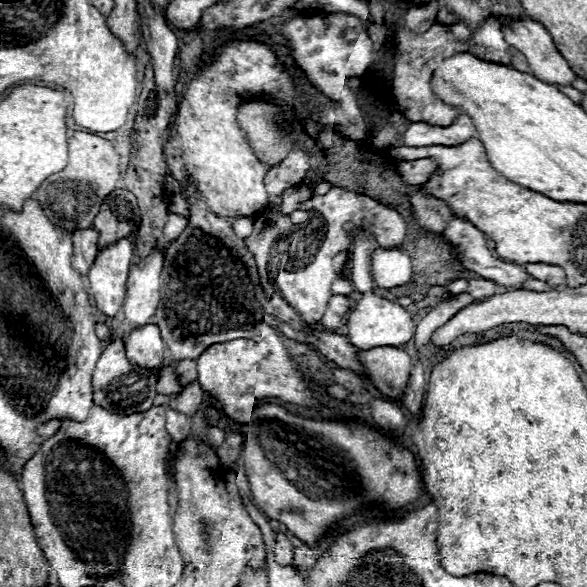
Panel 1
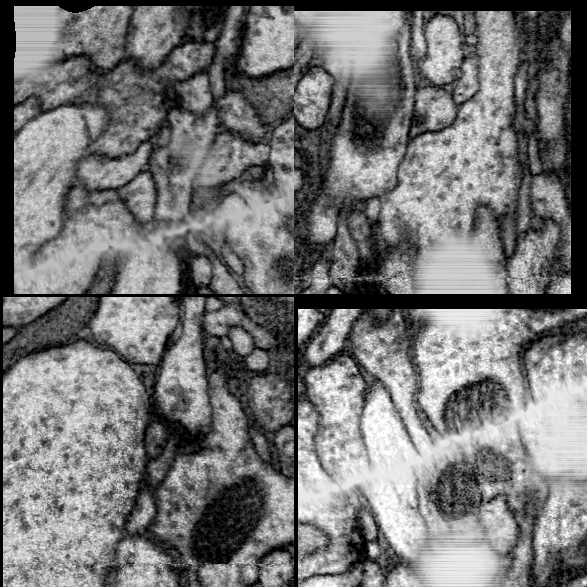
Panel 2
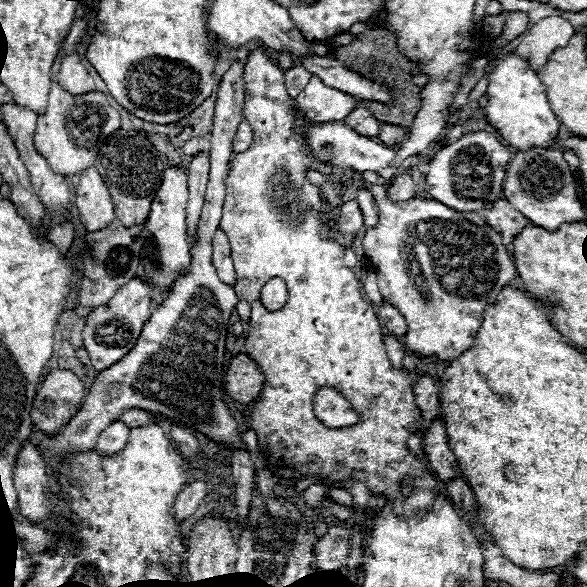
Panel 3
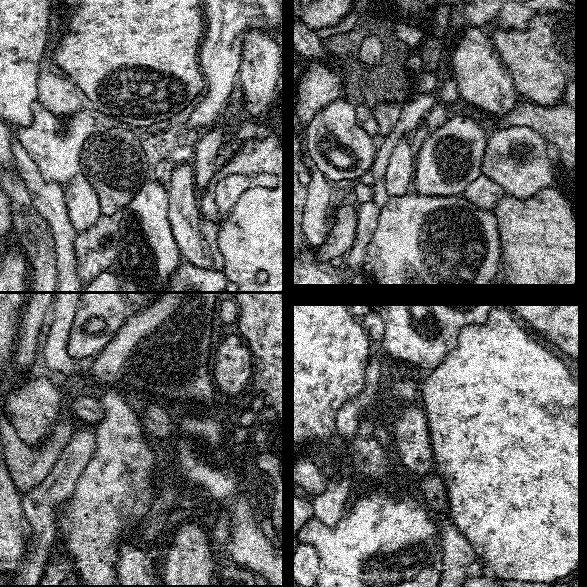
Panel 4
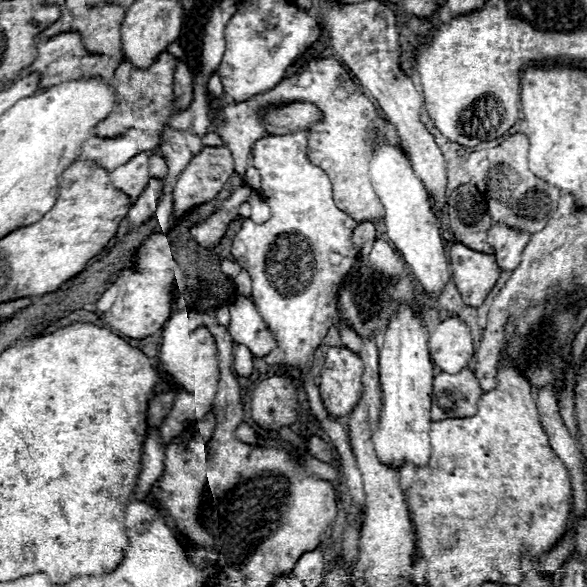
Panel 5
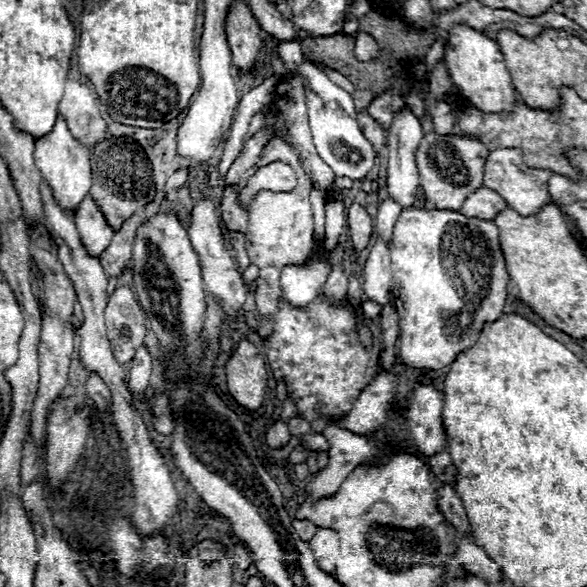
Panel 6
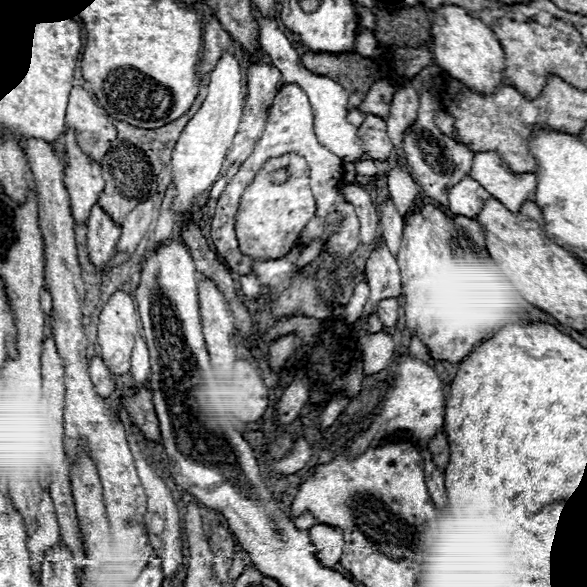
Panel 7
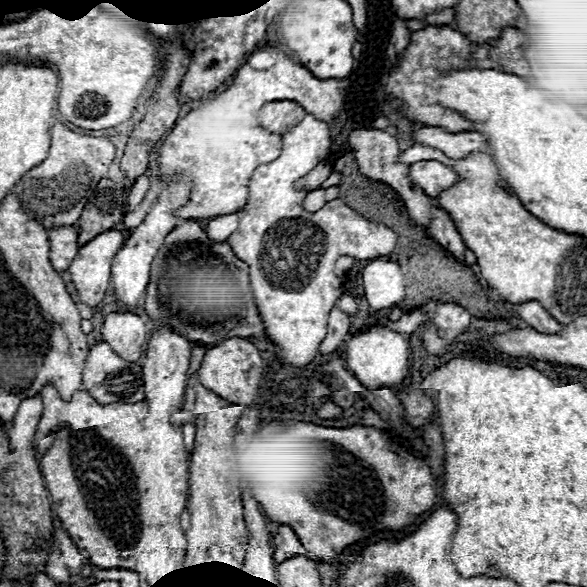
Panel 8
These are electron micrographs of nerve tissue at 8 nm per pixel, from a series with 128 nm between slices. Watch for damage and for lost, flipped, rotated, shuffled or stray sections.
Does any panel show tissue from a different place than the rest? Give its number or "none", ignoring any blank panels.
none

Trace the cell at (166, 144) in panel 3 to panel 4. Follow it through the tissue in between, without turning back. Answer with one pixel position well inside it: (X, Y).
(163, 174)

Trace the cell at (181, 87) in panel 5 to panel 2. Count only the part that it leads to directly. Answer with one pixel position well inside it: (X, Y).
(193, 94)

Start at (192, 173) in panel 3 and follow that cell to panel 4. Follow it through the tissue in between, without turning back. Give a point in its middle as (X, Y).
(184, 215)

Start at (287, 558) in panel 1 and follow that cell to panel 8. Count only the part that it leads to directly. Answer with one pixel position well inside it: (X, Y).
(287, 546)

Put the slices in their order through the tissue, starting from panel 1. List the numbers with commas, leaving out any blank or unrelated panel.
1, 8, 5, 2, 7, 6, 4, 3

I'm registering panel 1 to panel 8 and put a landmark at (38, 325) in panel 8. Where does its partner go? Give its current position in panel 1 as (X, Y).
(60, 333)

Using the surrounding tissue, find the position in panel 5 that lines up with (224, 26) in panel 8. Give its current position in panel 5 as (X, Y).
(368, 28)

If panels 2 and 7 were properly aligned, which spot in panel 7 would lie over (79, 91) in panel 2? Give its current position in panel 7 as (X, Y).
(535, 101)

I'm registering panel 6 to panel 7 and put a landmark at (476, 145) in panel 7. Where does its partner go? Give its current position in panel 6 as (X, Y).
(477, 144)

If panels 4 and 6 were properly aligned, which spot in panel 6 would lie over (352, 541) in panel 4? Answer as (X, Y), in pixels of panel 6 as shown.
(372, 522)

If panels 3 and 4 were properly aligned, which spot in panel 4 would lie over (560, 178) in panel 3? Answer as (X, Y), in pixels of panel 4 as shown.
(539, 155)

